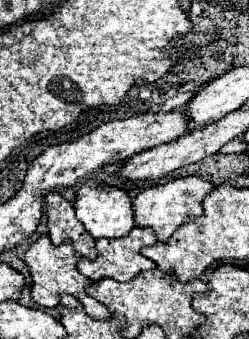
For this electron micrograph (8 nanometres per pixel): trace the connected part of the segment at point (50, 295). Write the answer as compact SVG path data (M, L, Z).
M49 237L37 239L37 241L29 247L29 251L25 253L25 263L27 263L29 273L31 273L31 297L33 297L33 301L35 301L37 305L41 305L41 307L55 309L55 307L61 305L61 303L59 303L61 295L63 295L63 293L69 293L69 295L73 295L77 301L81 301L81 305L85 307L85 313L87 313L89 317L99 319L99 321L111 319L113 315L111 315L101 303L97 303L93 297L87 295L87 287L91 285L91 281L77 271L77 261L79 261L79 257L77 257L77 253L75 253L75 249L73 249L73 245L71 245L69 241L63 241L59 247L53 247L51 241L49 241Z

